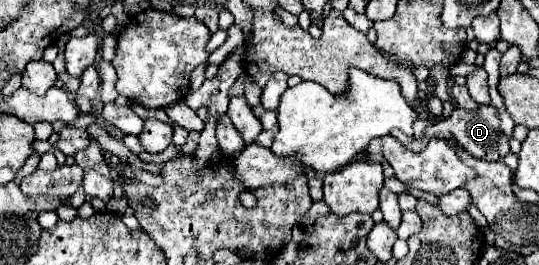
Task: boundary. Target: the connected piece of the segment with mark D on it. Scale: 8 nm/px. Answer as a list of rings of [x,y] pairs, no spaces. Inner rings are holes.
[[[480,106],[480,112],[468,112],[468,110],[462,110],[462,108],[456,108],[452,112],[452,116],[448,116],[446,120],[438,122],[438,124],[430,124],[424,132],[424,138],[422,140],[414,140],[410,136],[404,136],[402,132],[396,132],[392,130],[390,136],[394,136],[396,140],[400,140],[408,150],[412,152],[418,152],[422,150],[428,140],[432,136],[440,136],[440,138],[454,138],[468,154],[480,158],[480,160],[490,160],[490,162],[502,162],[506,154],[510,154],[510,146],[508,146],[508,138],[500,132],[500,118],[498,118],[498,112],[496,108],[492,106]]]

